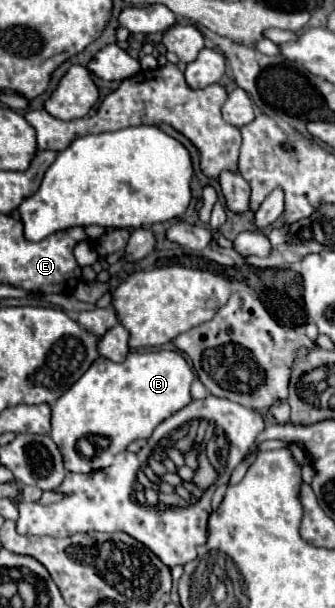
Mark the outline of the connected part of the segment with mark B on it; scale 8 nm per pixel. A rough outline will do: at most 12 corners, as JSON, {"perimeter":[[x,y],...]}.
{"perimeter":[[177,350],[93,366],[51,406],[69,472],[111,464],[185,408]]}

